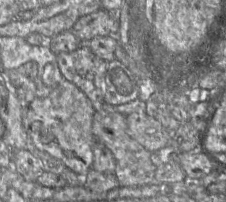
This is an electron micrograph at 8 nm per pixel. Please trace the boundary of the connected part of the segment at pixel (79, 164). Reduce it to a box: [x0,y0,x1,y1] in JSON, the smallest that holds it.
[22,78,97,177]

